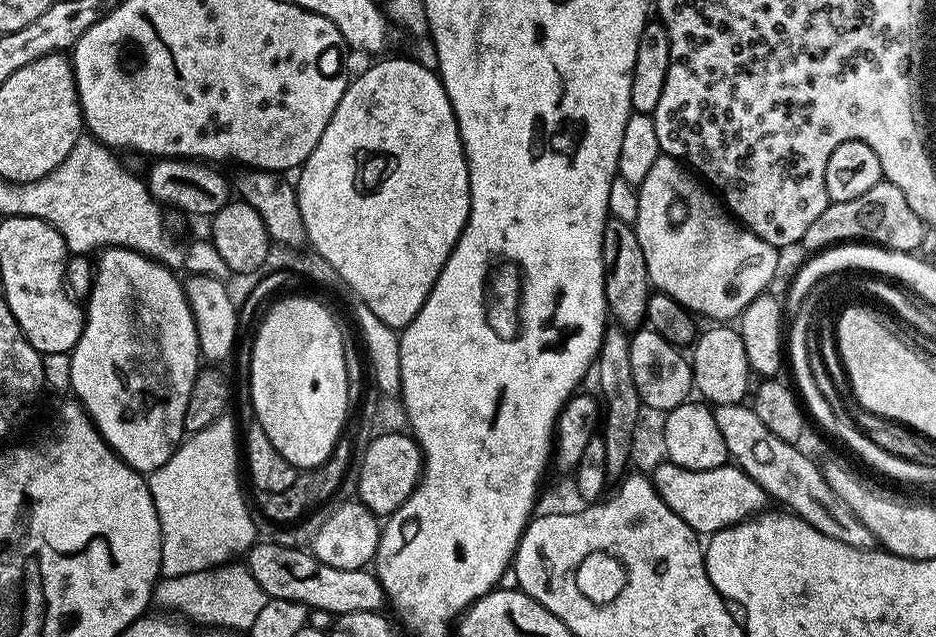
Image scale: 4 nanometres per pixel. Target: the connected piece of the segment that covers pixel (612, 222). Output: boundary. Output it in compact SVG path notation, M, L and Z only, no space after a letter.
M613 218L606 221L602 230L602 262L609 317L625 330L639 329L646 321L650 285L646 257L642 254L642 246L638 246L638 234L631 223Z

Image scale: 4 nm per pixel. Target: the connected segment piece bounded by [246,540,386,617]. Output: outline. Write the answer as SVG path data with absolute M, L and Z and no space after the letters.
M260 540L253 544L246 554L246 566L269 599L302 603L308 609L327 610L335 617L357 610L381 611L386 604L384 588L369 569L338 570L319 564L305 549L282 546L275 540Z

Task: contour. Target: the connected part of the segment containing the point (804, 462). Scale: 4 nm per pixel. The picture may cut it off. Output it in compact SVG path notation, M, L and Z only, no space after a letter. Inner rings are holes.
M747 403L717 404L714 411L718 430L722 430L722 438L728 447L729 457L734 461L736 467L741 468L750 478L754 478L754 482L758 482L758 486L762 486L762 490L769 498L780 503L777 505L783 506L793 516L801 516L807 524L814 526L822 534L826 534L830 538L838 538L838 542L846 542L846 546L877 547L874 534L870 534L870 530L866 530L866 526L862 526L862 522L858 522L858 518L854 518L854 514L850 514L850 506L846 506L846 502L842 502L834 494L834 490L830 490L821 465L815 464L800 449L800 446L778 438L778 434L770 434L768 427L763 424L762 418L758 418L758 414Z

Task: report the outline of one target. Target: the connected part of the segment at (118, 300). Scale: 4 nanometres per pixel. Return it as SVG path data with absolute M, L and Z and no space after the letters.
M129 248L103 249L94 260L92 293L89 294L86 301L84 329L70 353L72 358L70 362L71 395L77 396L73 397L78 401L80 407L88 413L89 420L95 424L96 429L100 431L100 436L112 447L113 452L141 474L151 474L157 468L161 468L176 453L176 449L180 447L185 439L183 419L186 415L186 406L190 399L190 390L194 386L196 374L202 368L202 357L198 346L198 330L194 322L194 314L192 313L192 307L188 305L188 295L184 292L184 284L176 276L179 275L173 269Z

